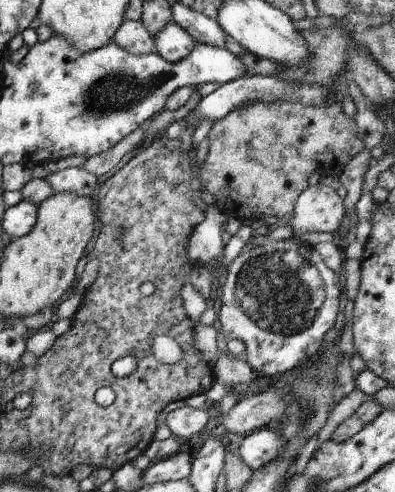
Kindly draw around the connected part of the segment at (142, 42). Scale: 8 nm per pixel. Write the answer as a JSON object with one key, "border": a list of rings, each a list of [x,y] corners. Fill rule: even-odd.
{"border":[[[124,19],[123,25],[116,30],[113,41],[132,55],[141,56],[152,51],[153,37],[140,20]]]}

